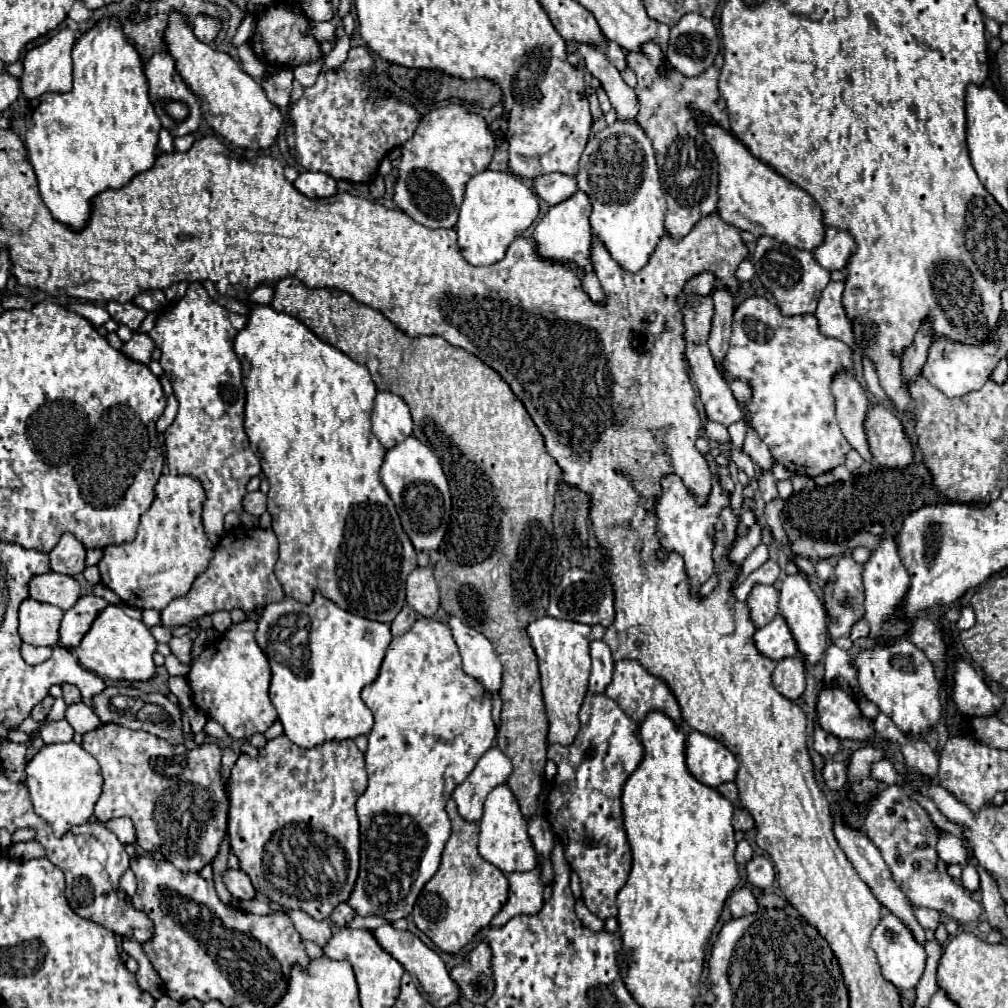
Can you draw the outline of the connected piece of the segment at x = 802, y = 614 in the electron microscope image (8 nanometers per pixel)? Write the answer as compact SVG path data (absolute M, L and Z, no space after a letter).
M804 574L786 576L786 580L782 582L782 588L780 588L780 604L778 606L780 606L780 614L786 618L790 630L792 630L792 634L796 638L800 656L808 664L816 664L822 658L824 650L828 648L830 640L828 640L828 630L826 630L826 610L824 610L824 604L814 594L814 590L810 588L808 578Z

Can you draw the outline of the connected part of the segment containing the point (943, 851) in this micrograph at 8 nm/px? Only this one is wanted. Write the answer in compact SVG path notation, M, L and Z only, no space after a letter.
M948 832L940 834L938 854L948 864L960 864L960 866L968 864L968 850L964 846L964 840L954 834L948 834Z

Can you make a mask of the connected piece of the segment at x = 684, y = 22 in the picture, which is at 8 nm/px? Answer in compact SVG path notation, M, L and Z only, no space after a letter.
M692 12L672 26L666 58L678 72L692 78L712 66L718 50L720 38L712 20Z

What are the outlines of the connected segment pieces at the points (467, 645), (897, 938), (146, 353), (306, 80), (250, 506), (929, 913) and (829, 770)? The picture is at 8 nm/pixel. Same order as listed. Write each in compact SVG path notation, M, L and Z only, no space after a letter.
M448 616L448 628L452 630L454 642L462 656L462 668L468 676L482 682L482 686L488 692L494 692L500 688L502 678L502 664L498 660L498 654L494 652L490 640L476 632L474 628L462 624L460 618Z
M886 914L880 924L874 928L872 938L870 938L870 948L876 952L878 962L882 966L882 974L888 982L892 982L898 990L906 990L906 988L914 988L918 984L918 980L924 974L924 966L926 966L926 950L920 942L916 942L914 934L904 926L904 922L900 918L896 918L894 914Z
M134 334L132 340L122 346L122 352L128 358L132 358L136 362L142 362L142 364L150 362L152 350L154 350L154 342L152 342L152 338L148 334Z
M324 56L318 60L318 62L312 62L312 64L304 64L304 66L296 66L292 72L294 72L294 78L300 82L302 88L308 88L316 82L318 74L320 74L320 68L324 64Z
M260 490L248 492L244 496L244 508L254 516L262 516L266 512L266 494L262 494Z
M918 908L918 910L916 910L916 920L920 922L920 926L922 926L924 930L936 930L938 924L942 922L940 912L930 910L930 908Z
M828 762L822 776L830 790L844 788L848 784L848 762Z

